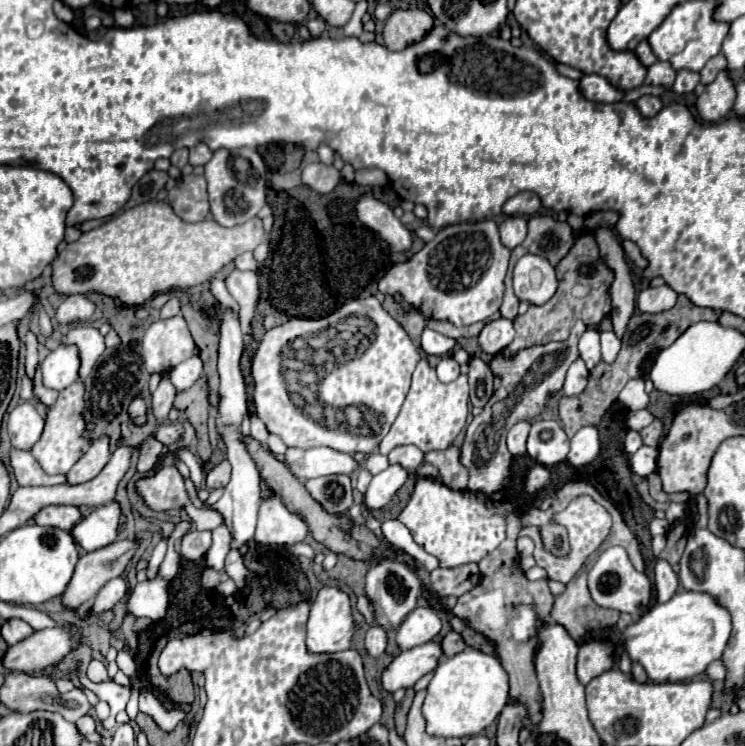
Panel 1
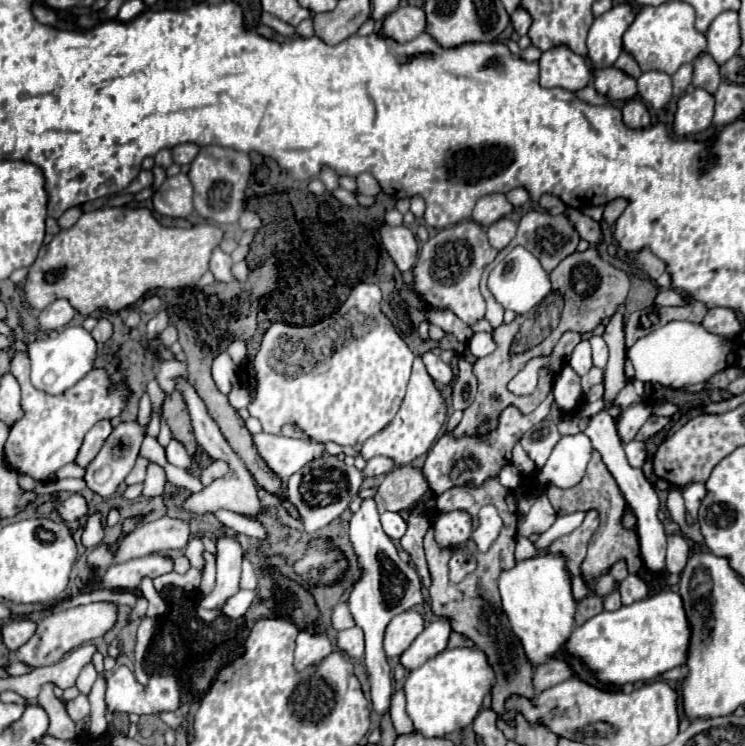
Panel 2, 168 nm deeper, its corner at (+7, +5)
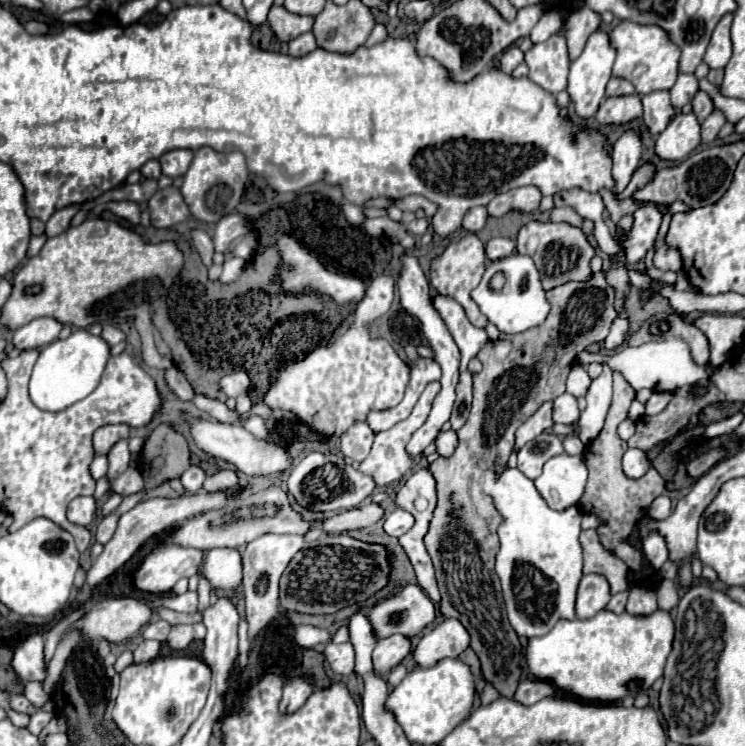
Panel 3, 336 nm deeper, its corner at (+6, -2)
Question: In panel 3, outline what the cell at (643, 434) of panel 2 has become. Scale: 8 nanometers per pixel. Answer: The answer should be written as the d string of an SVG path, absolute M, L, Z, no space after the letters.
M702 379L694 385L686 385L686 387L680 387L678 391L674 391L674 399L668 403L668 407L654 415L654 417L640 417L636 421L636 433L628 439L628 447L636 447L636 449L642 449L642 451L650 451L652 447L656 447L658 443L678 435L688 423L690 423L690 417L692 415L698 415L704 407L708 405L714 405L714 403L722 403L724 401L724 395L718 391L718 387L710 381L710 379Z

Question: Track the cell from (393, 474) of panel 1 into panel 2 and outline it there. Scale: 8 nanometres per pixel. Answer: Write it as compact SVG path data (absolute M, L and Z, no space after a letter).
M373 496L363 498L361 508L353 514L349 522L349 540L353 544L357 564L361 570L361 576L355 582L351 596L349 596L349 610L357 626L361 626L365 632L365 656L363 658L365 658L365 668L369 672L369 682L371 682L371 706L375 712L385 714L389 710L389 698L391 698L393 688L391 688L391 674L389 674L391 668L387 664L387 656L383 650L383 634L393 616L423 602L421 580L409 562L401 562L395 544L381 530L379 512L377 512L377 504Z

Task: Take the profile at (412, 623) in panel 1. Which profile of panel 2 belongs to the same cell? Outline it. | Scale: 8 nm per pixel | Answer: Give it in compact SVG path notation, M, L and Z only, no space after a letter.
M407 610L407 612L397 614L385 630L387 656L399 658L411 646L411 642L423 632L423 628L425 628L425 620L419 612Z

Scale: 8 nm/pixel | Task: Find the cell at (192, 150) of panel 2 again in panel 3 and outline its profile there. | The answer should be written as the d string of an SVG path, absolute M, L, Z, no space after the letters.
M172 149L164 155L158 157L158 163L162 167L162 173L168 177L180 177L188 171L190 163L192 163L194 153L190 149Z

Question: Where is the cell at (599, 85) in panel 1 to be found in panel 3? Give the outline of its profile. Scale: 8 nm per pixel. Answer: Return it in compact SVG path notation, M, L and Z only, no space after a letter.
M552 35L544 43L536 43L526 53L526 65L530 67L530 81L546 89L548 93L556 95L566 89L568 79L568 51L566 51L566 37Z

